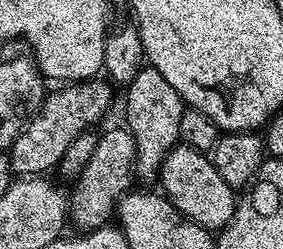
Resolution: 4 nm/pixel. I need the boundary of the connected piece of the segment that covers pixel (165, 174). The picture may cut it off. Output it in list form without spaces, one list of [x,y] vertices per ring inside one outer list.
[[[175,145],[160,168],[162,187],[170,204],[186,219],[199,223],[211,233],[217,233],[232,221],[236,191],[216,173],[216,165],[209,154],[197,151],[185,145]]]

